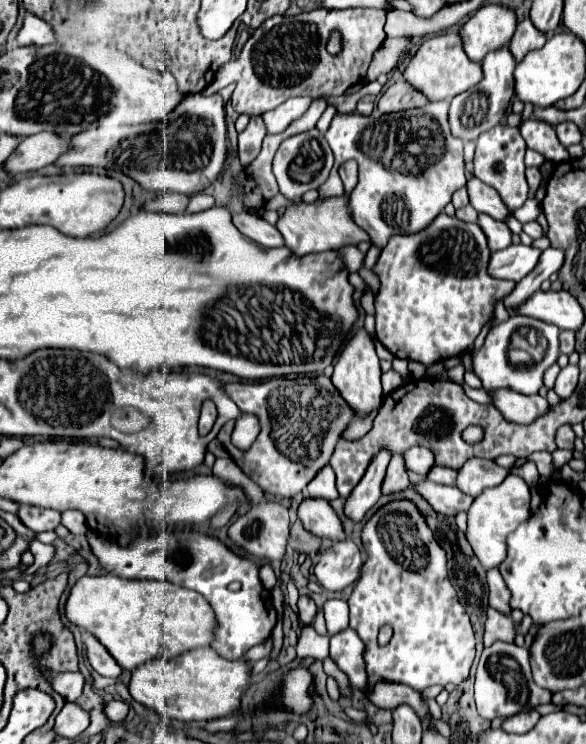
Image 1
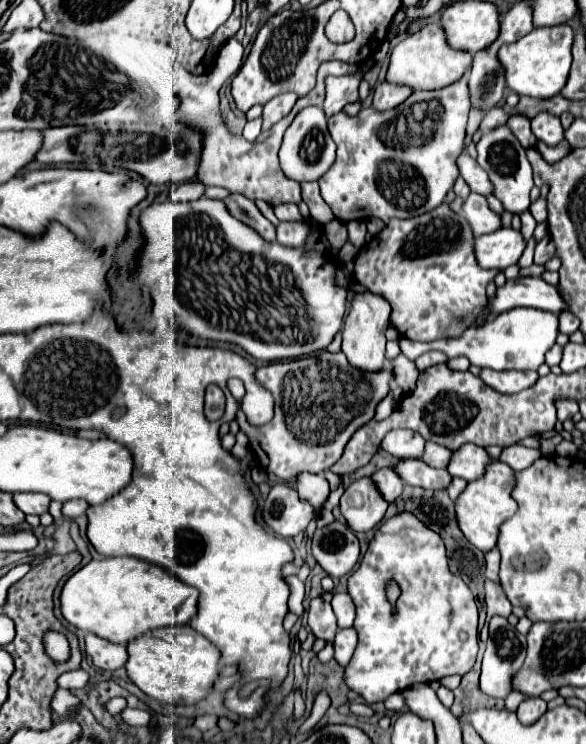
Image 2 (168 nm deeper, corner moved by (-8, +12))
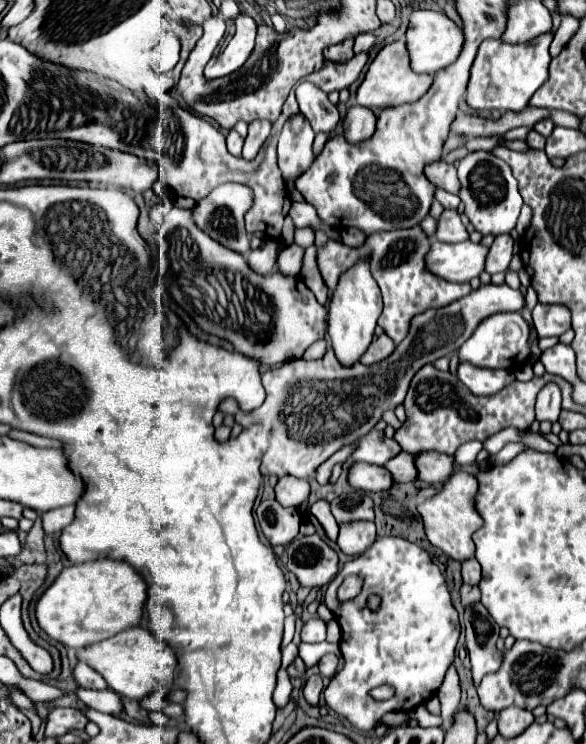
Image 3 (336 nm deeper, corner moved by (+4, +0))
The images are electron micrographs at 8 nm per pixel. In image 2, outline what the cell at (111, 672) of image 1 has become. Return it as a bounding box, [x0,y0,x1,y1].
[86,634,128,672]

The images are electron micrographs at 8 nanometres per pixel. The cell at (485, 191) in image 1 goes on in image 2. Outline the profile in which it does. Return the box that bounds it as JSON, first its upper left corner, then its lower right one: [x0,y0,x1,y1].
[456,154,492,196]

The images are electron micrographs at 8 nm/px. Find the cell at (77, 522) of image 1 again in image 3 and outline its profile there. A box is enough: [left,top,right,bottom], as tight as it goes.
[42,506,74,532]

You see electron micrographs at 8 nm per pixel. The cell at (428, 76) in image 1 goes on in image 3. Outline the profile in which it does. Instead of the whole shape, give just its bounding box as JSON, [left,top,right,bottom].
[356,40,434,108]

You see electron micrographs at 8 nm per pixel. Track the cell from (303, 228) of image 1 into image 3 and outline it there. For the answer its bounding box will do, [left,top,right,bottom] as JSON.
[246,236,278,274]

